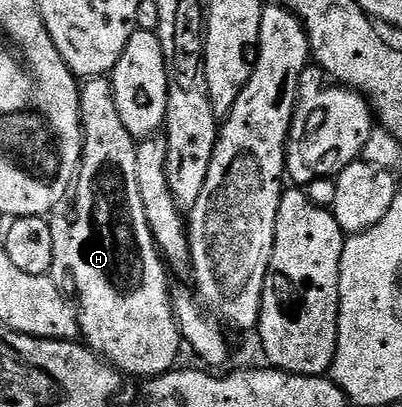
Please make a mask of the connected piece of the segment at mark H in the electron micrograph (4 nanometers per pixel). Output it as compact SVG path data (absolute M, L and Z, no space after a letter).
M109 78L87 79L81 84L78 100L82 114L82 159L72 188L74 216L49 220L52 229L52 265L48 278L67 297L74 295L78 330L85 346L106 360L123 376L153 377L175 370L178 350L184 347L182 334L174 315L172 292L166 284L167 266L150 231L136 177L138 143L124 129L116 113L114 85Z

